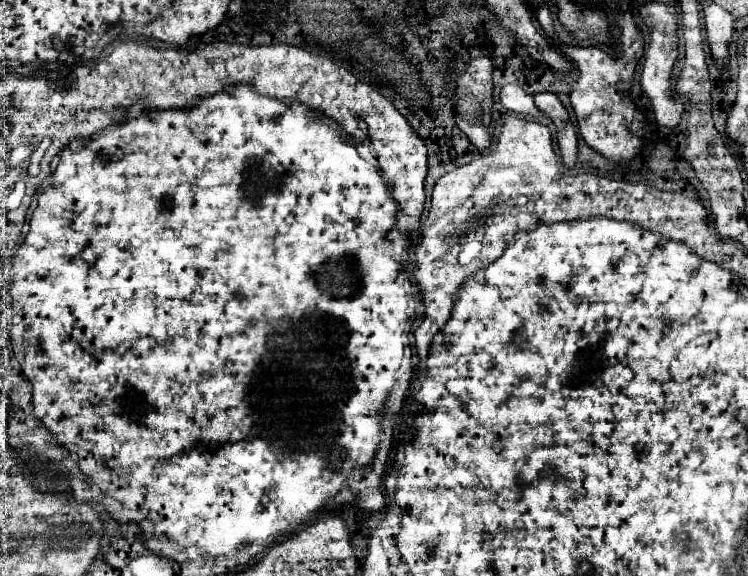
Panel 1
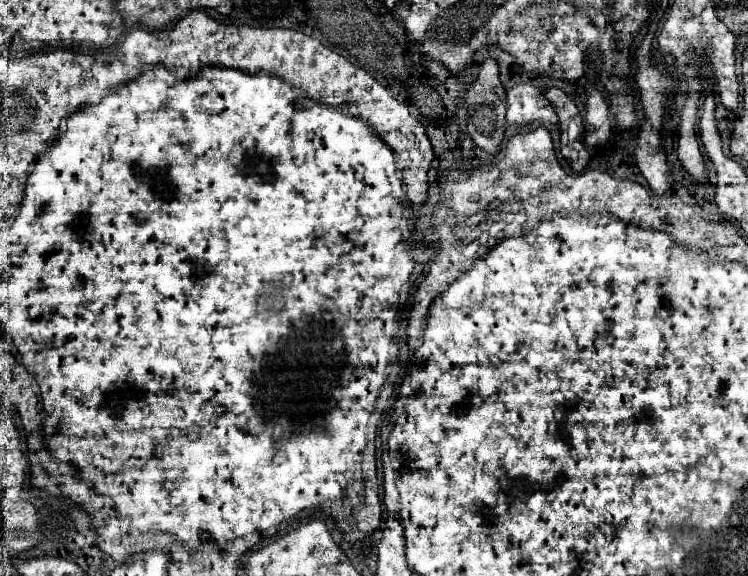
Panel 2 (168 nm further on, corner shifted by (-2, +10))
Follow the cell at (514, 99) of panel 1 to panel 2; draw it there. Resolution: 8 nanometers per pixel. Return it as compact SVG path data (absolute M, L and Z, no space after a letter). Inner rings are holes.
M518 84L508 90L506 98L508 98L506 122L510 126L558 124L558 116L540 88L532 84Z

